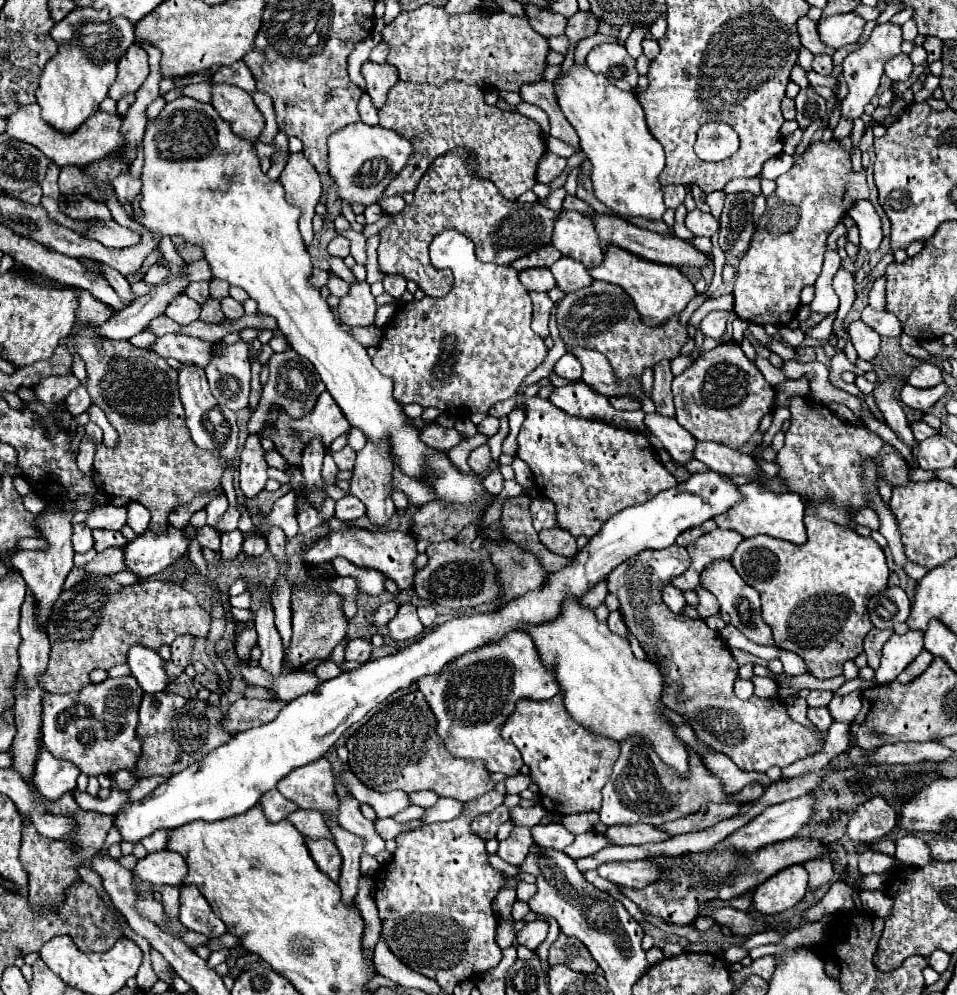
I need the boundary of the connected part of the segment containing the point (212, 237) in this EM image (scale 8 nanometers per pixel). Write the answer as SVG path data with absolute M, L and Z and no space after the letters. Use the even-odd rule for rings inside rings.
M177 98L175 102L167 104L161 114L151 122L143 138L145 144L145 164L143 164L143 200L139 208L143 210L143 220L139 222L151 232L167 234L167 236L183 236L187 242L197 244L203 248L205 258L211 264L213 276L227 280L231 286L243 288L249 298L257 302L257 314L271 316L277 320L277 328L283 332L287 344L303 358L307 358L319 378L325 382L327 392L333 396L337 406L343 410L345 418L351 426L363 430L363 434L379 442L387 438L391 442L393 460L399 462L401 470L409 476L431 478L435 484L437 500L445 504L481 504L483 510L489 504L489 494L479 476L463 476L459 474L445 452L435 448L427 448L419 440L419 428L407 426L403 406L393 398L393 380L383 376L367 356L367 350L351 338L347 330L341 330L339 320L335 318L333 310L329 308L327 300L321 296L319 288L309 282L313 272L311 256L303 244L303 238L297 228L299 208L291 206L285 200L283 186L267 178L267 174L259 168L259 158L255 154L255 144L251 140L243 140L243 136L235 136L231 126L221 120L211 104L197 102L193 98ZM185 132L193 132L193 140L183 140Z

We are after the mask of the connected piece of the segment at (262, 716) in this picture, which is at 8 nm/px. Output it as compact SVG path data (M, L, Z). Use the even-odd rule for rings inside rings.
M241 698L227 712L223 712L223 730L227 734L239 734L253 726L275 720L279 710L285 706L283 700L249 700Z

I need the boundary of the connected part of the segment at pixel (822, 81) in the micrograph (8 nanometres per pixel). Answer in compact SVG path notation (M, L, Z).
M807 72L807 80L809 80L809 86L829 86L831 90L835 90L839 86L839 82L831 76L819 76L817 72Z

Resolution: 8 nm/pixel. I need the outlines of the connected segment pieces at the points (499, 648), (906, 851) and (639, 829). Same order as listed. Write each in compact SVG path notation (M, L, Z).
M523 630L509 632L505 638L493 644L485 644L473 652L467 652L465 656L453 660L443 668L443 672L437 676L423 676L419 682L419 690L423 692L425 700L429 702L433 714L437 716L437 732L445 742L445 748L461 758L473 758L473 760L485 760L489 772L501 772L505 776L515 776L521 772L523 760L519 750L503 742L501 738L501 726L505 718L515 710L515 702L521 698L531 698L531 700L547 700L553 698L559 692L559 684L553 676L553 672L543 664L531 636Z
M903 836L897 840L897 860L907 866L925 866L931 862L931 852L921 836Z
M615 824L609 826L603 834L609 844L647 844L647 842L663 842L663 838L671 838L655 830L651 824Z

